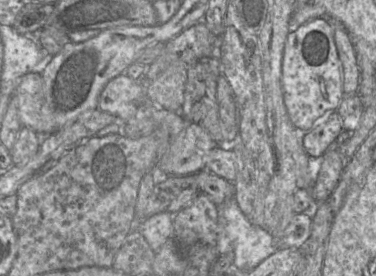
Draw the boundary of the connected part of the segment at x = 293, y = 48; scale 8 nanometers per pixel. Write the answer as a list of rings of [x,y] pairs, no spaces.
[[[329,18],[313,19],[293,32],[289,32],[282,61],[282,88],[286,109],[293,125],[302,130],[310,130],[329,113],[337,111],[344,99],[343,65],[335,44],[335,28]]]

